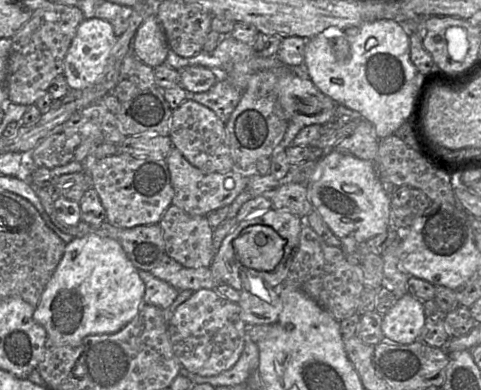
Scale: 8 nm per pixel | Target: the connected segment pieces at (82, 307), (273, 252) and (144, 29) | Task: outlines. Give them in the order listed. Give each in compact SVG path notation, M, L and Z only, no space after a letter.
M91 232L83 237L74 237L71 242L66 244L64 255L42 293L41 299L35 308L33 318L37 323L45 328L47 332L48 344L55 346L78 346L88 335L112 334L122 329L138 314L140 307L144 303L144 293L145 283L140 278L138 270L128 259L122 246L112 238Z
M266 225L249 226L234 240L238 260L257 271L272 271L283 256L285 240Z
M150 15L139 27L133 44L133 54L153 68L165 63L170 47L156 15Z

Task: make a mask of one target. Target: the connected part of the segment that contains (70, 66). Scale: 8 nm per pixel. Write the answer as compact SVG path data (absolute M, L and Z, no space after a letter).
M85 18L79 24L64 59L63 75L70 90L85 89L101 81L116 39L112 24L105 19Z

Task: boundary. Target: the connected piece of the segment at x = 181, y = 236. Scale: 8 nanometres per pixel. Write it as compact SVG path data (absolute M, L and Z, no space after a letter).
M171 204L158 223L165 242L165 253L187 268L210 267L215 249L212 244L214 228L206 216L194 216Z

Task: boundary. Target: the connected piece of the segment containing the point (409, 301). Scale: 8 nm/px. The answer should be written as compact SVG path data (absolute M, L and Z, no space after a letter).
M407 292L383 314L381 330L384 339L411 344L419 338L425 320L423 302Z

